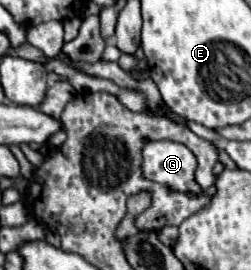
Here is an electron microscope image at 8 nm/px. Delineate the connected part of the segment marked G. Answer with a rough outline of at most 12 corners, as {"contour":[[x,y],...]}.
{"contour":[[146,140],[142,178],[170,192],[204,194],[196,156],[172,140]]}

